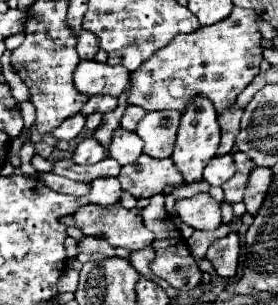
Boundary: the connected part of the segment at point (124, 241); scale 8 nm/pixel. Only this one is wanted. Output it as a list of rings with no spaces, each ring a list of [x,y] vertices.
[[[121,203],[113,205],[83,205],[73,213],[75,227],[85,235],[103,235],[113,247],[125,247],[131,251],[143,249],[153,243],[155,235],[145,229],[141,221],[141,209],[125,209]]]

